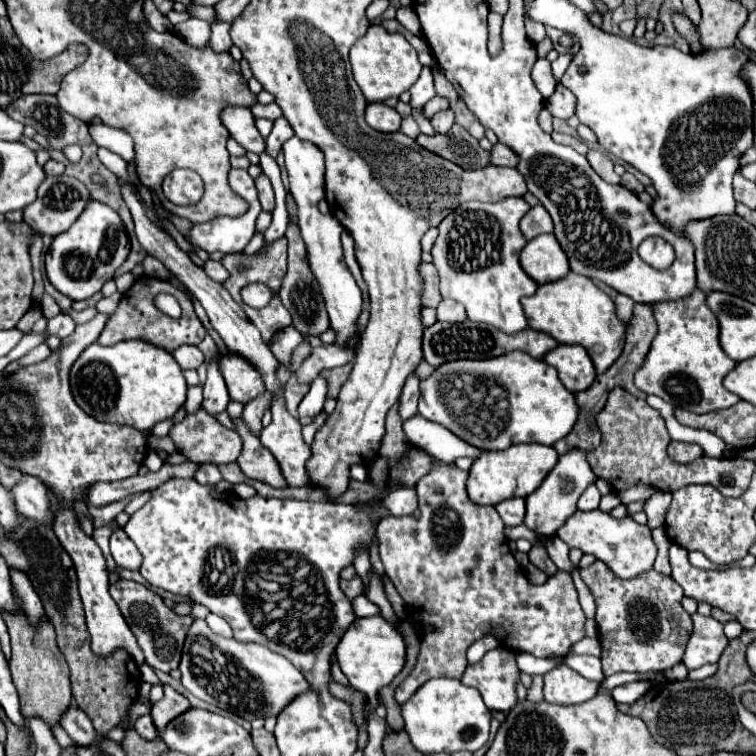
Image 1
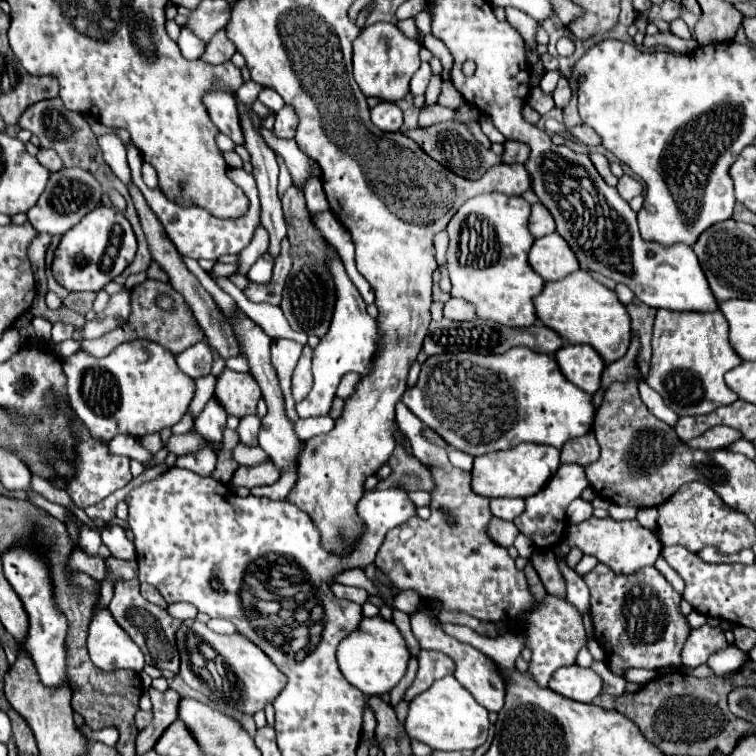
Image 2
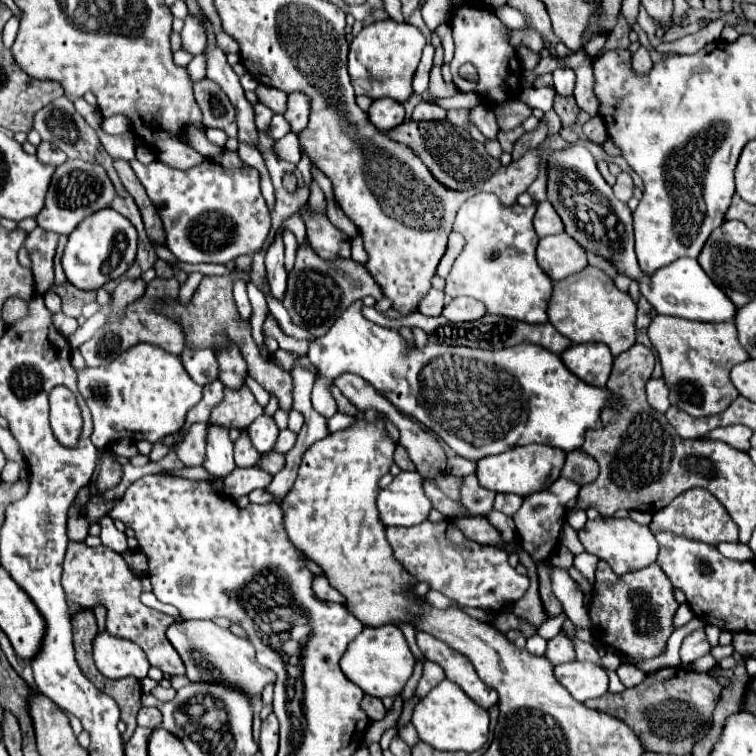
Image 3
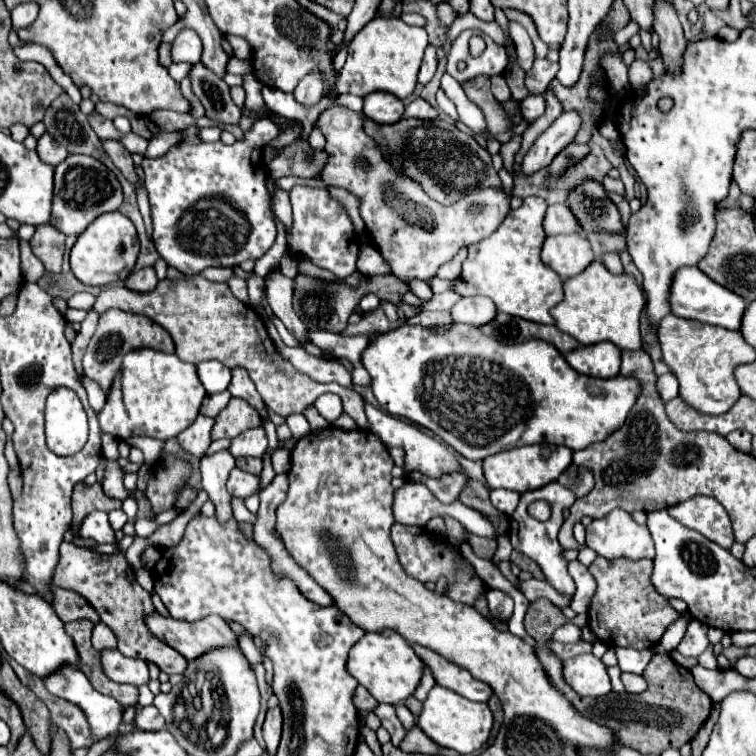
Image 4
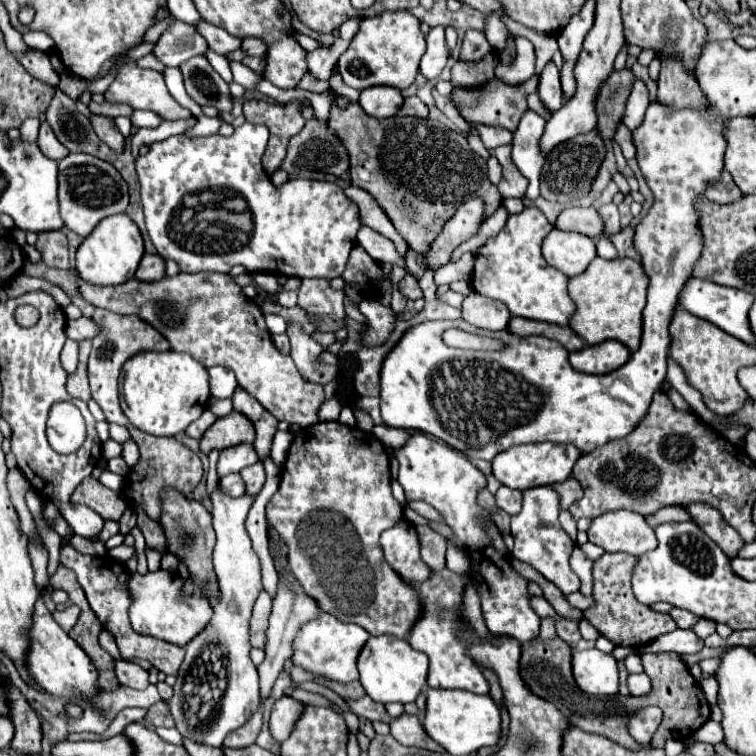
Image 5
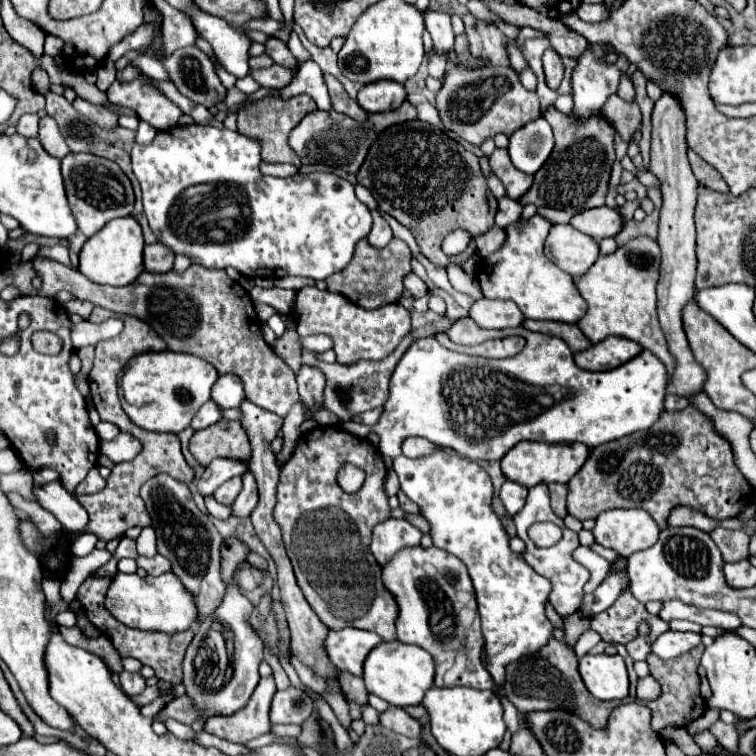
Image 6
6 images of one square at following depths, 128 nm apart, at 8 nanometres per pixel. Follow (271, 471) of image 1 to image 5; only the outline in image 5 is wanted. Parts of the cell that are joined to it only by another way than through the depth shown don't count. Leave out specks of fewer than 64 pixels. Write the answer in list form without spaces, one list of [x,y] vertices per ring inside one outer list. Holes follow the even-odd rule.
[[[238,472],[224,476],[224,478],[220,480],[220,486],[222,486],[222,490],[224,490],[226,494],[230,494],[230,496],[234,496],[234,498],[246,494],[246,484],[244,484],[244,480],[242,480],[242,476],[240,476]]]

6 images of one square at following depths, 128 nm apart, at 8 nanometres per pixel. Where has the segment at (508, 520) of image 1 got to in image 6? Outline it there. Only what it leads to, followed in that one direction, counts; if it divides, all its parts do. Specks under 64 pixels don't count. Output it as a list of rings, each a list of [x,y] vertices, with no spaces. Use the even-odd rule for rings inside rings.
[[[506,480],[506,482],[502,484],[500,500],[502,500],[502,504],[504,504],[504,508],[508,510],[510,516],[514,516],[514,514],[524,506],[524,502],[526,502],[526,494],[528,494],[528,490],[526,490],[524,486],[516,484],[516,482]]]

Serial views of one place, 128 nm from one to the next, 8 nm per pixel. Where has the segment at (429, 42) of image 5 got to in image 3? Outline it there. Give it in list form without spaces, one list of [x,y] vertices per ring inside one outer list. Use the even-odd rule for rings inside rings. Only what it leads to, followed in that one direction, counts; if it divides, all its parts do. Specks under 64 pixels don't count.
[[[428,44],[424,48],[420,66],[418,66],[418,70],[414,74],[414,80],[412,80],[412,88],[414,88],[416,94],[422,94],[428,88],[428,76],[430,76],[430,68],[432,68],[432,56],[434,56],[434,48],[432,48],[432,44]]]

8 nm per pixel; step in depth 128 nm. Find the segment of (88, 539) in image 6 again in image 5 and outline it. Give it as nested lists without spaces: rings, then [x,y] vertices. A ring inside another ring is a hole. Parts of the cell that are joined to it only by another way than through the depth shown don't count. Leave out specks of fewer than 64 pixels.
[[[106,520],[104,524],[104,530],[100,532],[100,534],[94,538],[93,540],[102,541],[108,540],[111,536],[114,536],[119,532],[119,524],[114,520]]]

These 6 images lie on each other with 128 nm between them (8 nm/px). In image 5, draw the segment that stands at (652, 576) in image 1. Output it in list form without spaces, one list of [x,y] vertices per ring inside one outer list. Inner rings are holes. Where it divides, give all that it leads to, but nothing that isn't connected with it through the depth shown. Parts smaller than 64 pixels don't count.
[[[604,554],[600,556],[592,566],[592,578],[594,578],[594,604],[584,610],[584,618],[602,634],[606,636],[614,646],[628,646],[628,648],[642,648],[644,644],[650,644],[662,634],[668,634],[676,630],[676,622],[670,614],[654,612],[648,604],[642,604],[636,600],[632,592],[632,572],[638,564],[638,558],[632,554]]]

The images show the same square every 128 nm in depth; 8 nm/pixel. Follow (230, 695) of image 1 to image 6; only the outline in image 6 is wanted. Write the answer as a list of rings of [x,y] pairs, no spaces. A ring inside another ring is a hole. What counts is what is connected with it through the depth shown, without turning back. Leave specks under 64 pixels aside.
[[[118,572],[106,596],[106,608],[130,628],[156,630],[164,634],[184,632],[192,628],[198,620],[198,606],[194,594],[180,582],[174,572],[164,572],[160,576],[138,576]]]

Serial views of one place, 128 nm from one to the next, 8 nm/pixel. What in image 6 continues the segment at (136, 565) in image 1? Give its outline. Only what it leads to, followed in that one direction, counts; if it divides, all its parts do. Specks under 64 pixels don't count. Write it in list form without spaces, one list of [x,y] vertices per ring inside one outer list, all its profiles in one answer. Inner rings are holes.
[[[50,482],[32,490],[42,508],[52,512],[68,532],[82,532],[88,526],[88,512],[76,496],[64,492],[60,482]]]

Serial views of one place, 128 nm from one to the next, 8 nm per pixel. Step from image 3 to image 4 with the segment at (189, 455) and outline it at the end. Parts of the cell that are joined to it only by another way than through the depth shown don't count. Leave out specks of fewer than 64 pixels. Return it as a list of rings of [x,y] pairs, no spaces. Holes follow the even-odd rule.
[[[200,414],[192,426],[188,426],[186,430],[182,430],[176,436],[180,446],[182,446],[182,450],[186,454],[190,454],[190,456],[202,458],[206,454],[208,446],[212,444],[212,436],[210,436],[212,424],[214,424],[214,418],[208,418],[208,416]]]

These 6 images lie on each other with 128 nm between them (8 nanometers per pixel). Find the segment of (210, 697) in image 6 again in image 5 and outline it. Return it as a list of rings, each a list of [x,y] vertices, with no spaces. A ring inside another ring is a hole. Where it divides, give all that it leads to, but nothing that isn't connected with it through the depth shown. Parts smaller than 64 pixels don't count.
[[[220,484],[214,488],[210,494],[212,502],[212,522],[216,530],[216,548],[214,548],[214,572],[220,582],[220,592],[222,600],[214,604],[214,618],[192,644],[186,648],[186,658],[184,664],[180,666],[178,680],[174,684],[174,696],[166,700],[168,710],[176,722],[178,732],[184,738],[190,738],[198,744],[212,746],[212,748],[222,748],[224,738],[234,732],[236,728],[244,726],[250,716],[258,710],[260,706],[260,686],[258,686],[258,672],[256,666],[250,660],[250,642],[248,642],[248,620],[252,616],[252,606],[258,598],[258,592],[262,588],[260,582],[260,562],[258,556],[252,550],[252,542],[248,538],[248,532],[244,528],[244,520],[248,516],[248,510],[252,506],[256,496],[242,496],[242,498],[232,498],[220,490]],[[186,676],[196,676],[196,690],[202,688],[222,688],[222,698],[220,698],[220,708],[216,718],[210,724],[208,734],[190,732],[190,726],[184,718],[184,696],[182,696],[182,684]]]

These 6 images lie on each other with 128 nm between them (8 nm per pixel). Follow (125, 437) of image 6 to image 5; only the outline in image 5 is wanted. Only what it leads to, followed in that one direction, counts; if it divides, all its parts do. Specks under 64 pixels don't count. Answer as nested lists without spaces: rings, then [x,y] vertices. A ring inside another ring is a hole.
[[[128,440],[128,442],[124,442],[124,452],[122,452],[122,458],[126,460],[126,464],[132,468],[136,462],[138,462],[138,458],[140,458],[140,452],[138,452],[138,446],[136,446],[136,442],[132,442],[132,440]]]

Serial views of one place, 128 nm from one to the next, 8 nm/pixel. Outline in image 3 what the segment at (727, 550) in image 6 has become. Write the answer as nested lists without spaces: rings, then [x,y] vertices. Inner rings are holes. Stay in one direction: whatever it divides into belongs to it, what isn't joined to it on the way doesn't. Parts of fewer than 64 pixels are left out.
[[[690,488],[676,496],[666,508],[654,514],[650,522],[650,530],[656,534],[660,530],[668,530],[676,536],[686,536],[690,540],[706,542],[706,544],[720,544],[720,542],[738,542],[738,528],[736,522],[724,512],[724,506],[704,488]]]

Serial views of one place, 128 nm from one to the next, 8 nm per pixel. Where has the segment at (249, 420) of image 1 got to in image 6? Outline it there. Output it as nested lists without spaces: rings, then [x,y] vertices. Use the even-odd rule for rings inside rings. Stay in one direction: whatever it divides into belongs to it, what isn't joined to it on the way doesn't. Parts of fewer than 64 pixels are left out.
[[[244,472],[244,488],[238,494],[236,502],[232,504],[232,514],[240,516],[240,518],[248,518],[250,512],[256,508],[258,504],[258,484],[252,472]]]

